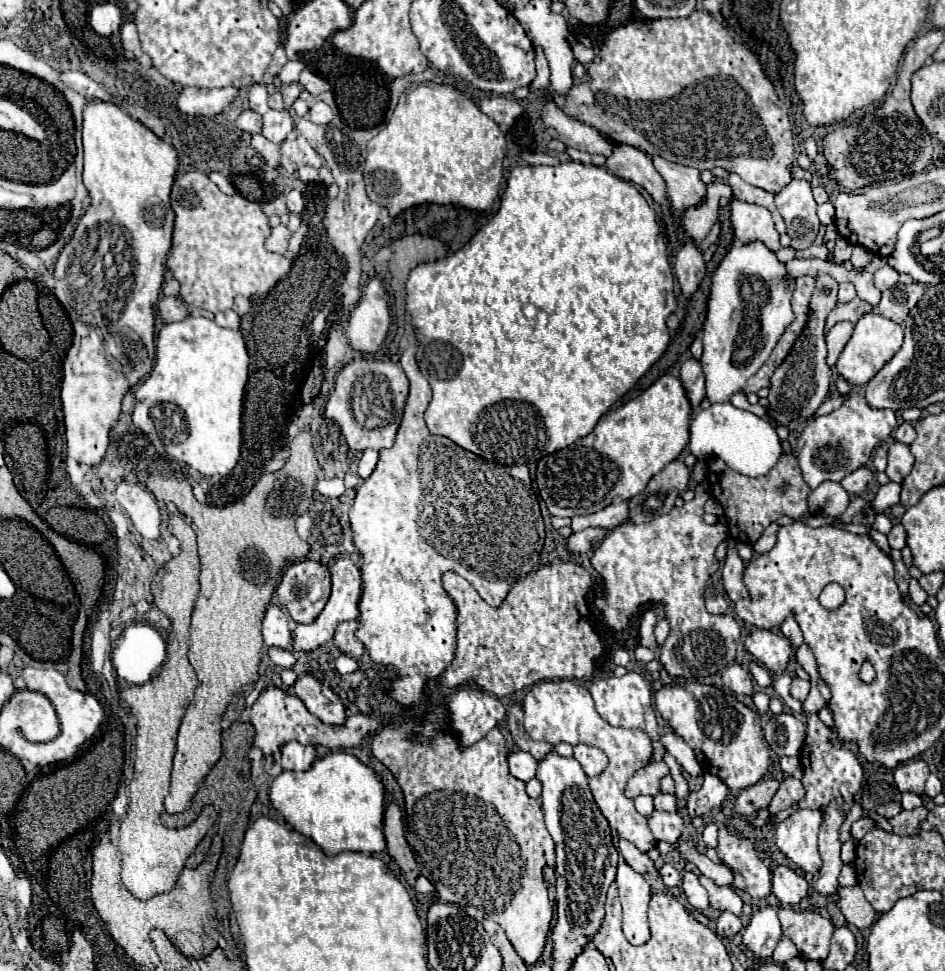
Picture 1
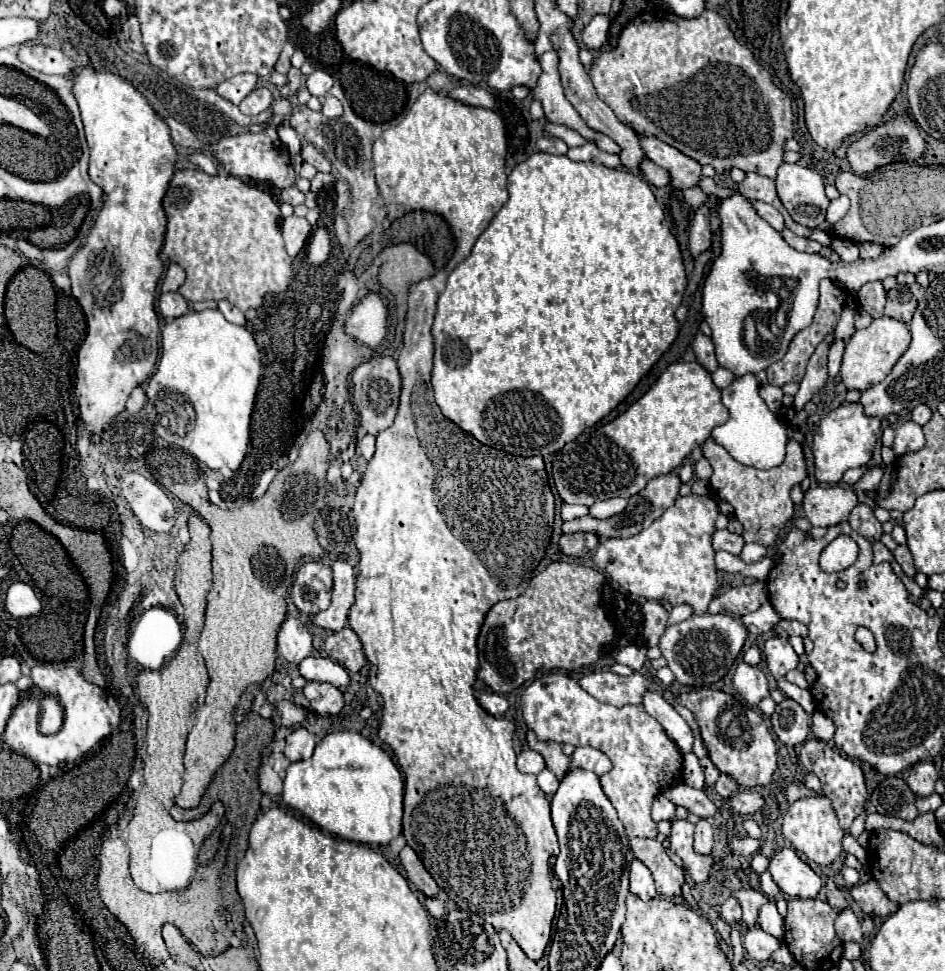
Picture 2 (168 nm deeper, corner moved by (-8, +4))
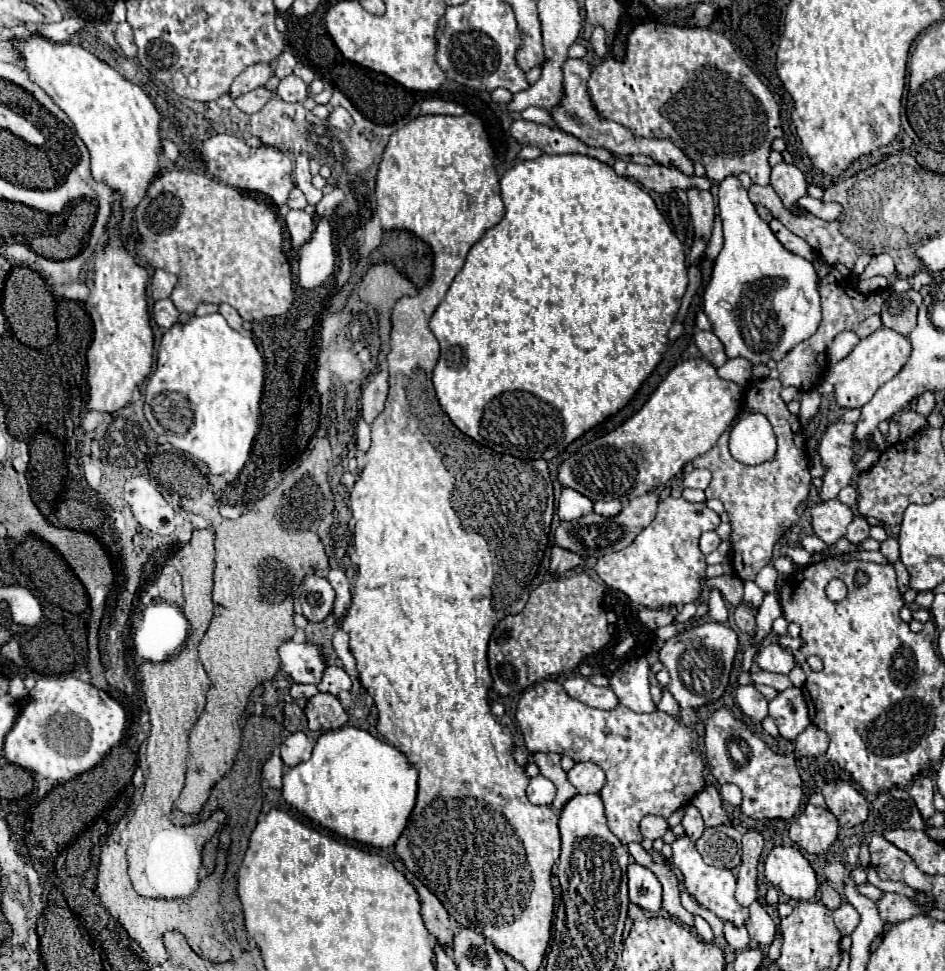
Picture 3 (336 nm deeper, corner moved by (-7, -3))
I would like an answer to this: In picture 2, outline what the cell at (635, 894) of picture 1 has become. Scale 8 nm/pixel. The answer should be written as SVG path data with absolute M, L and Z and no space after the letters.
M639 860L631 862L629 878L631 878L631 894L637 894L641 900L651 900L657 896L653 876L643 862L639 862Z

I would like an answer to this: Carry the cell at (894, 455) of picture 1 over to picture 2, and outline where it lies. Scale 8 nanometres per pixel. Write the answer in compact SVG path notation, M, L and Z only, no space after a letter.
M903 420L897 430L895 430L895 444L893 444L893 450L895 450L895 456L901 456L905 452L915 452L917 448L921 448L921 444L925 444L925 438L923 438L923 432L921 432L921 426L915 424L913 420Z

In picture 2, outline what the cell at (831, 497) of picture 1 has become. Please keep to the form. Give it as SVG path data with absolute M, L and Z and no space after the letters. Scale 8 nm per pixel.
M809 488L803 498L805 516L813 526L829 528L839 522L845 522L851 510L857 506L857 496L853 488Z

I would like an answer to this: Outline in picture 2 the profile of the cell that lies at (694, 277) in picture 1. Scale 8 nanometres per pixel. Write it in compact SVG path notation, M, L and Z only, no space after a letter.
M709 206L695 210L693 226L689 232L689 250L693 256L699 256L711 246L711 224L709 224Z

